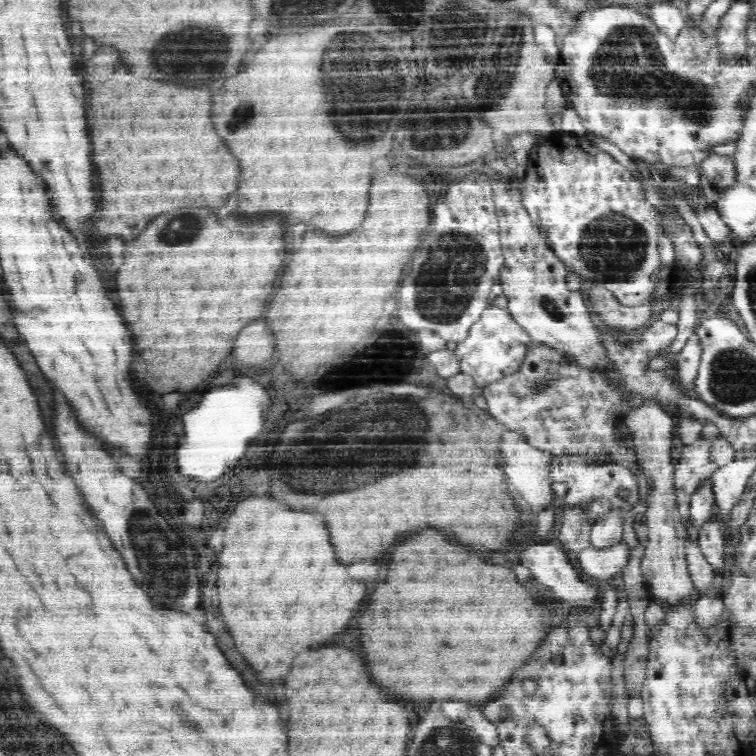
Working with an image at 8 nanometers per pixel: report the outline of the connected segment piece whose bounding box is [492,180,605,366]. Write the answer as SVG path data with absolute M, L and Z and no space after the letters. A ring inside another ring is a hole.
M496 180L492 184L496 216L502 228L502 250L506 260L500 268L500 288L506 296L506 310L512 320L523 328L532 341L548 343L576 355L582 365L604 364L603 348L594 327L586 294L566 288L568 271L564 263L546 246L540 231L520 204L520 195L511 180Z

